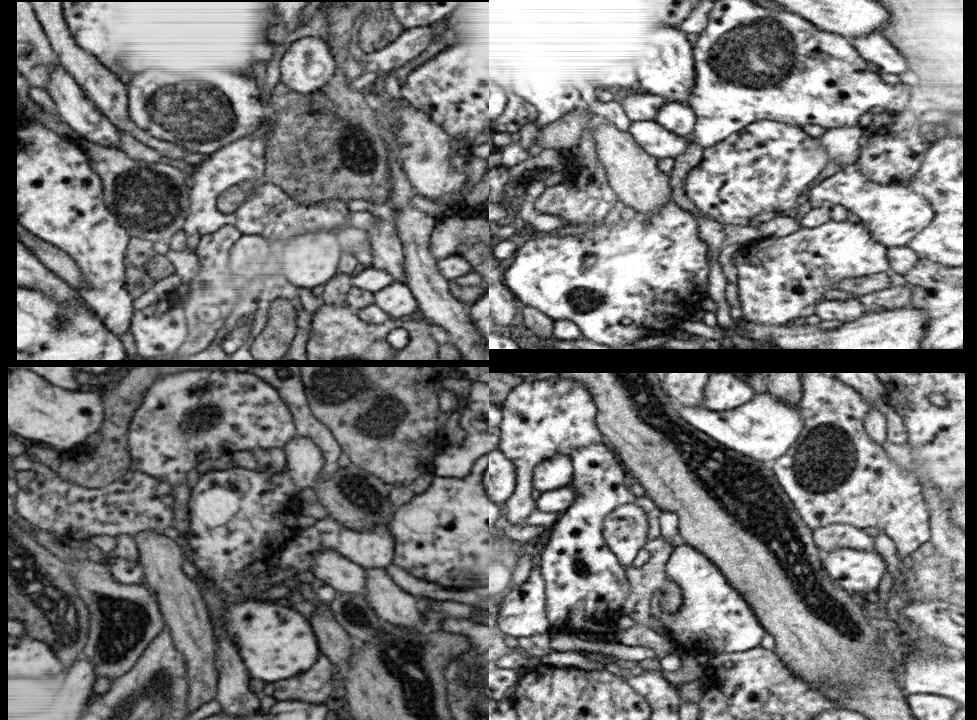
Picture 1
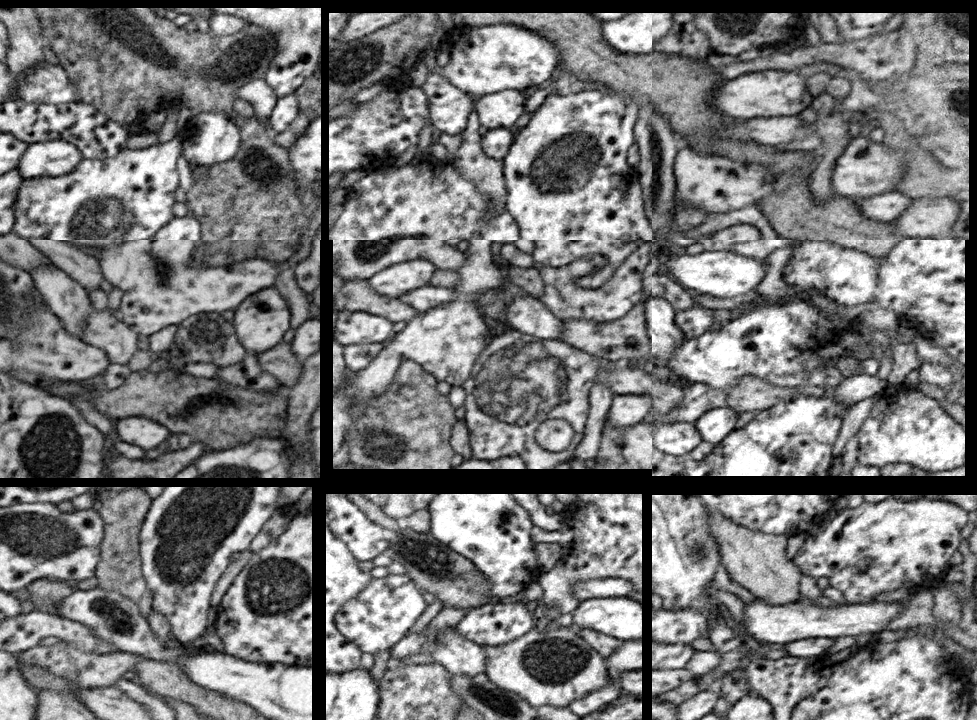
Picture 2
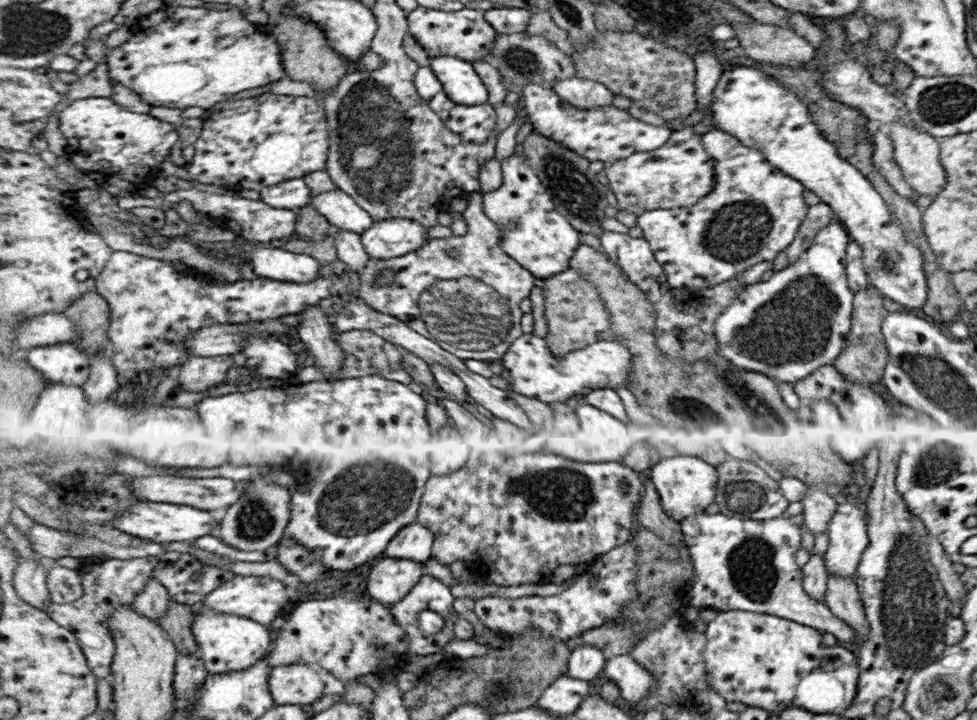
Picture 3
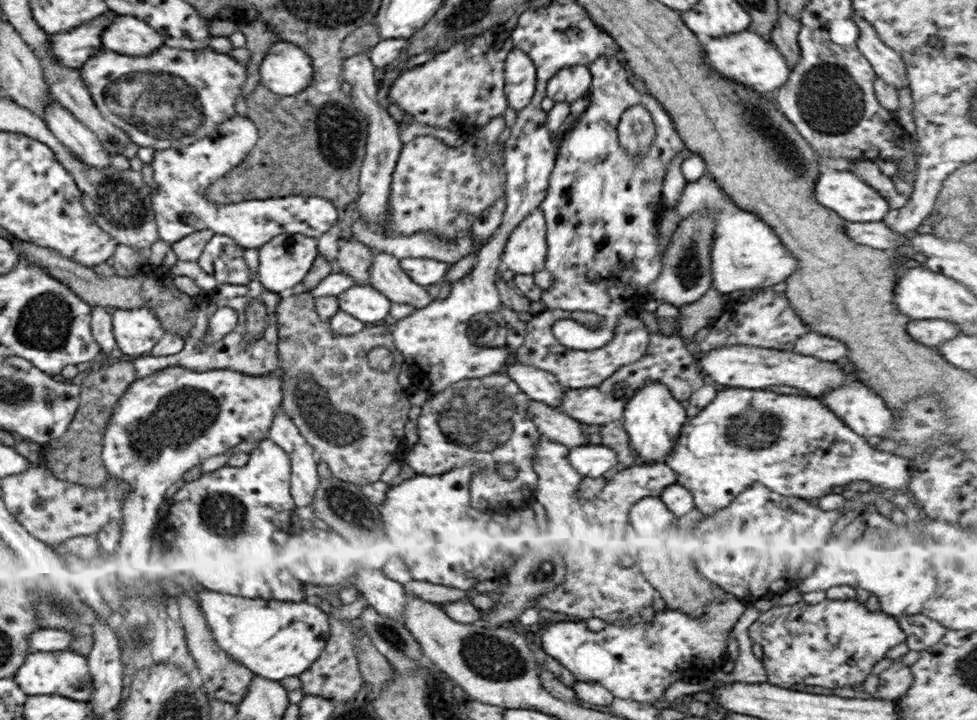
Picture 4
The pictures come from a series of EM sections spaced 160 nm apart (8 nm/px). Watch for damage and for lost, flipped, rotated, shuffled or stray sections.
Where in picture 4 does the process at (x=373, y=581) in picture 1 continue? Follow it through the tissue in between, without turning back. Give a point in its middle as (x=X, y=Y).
(x=494, y=665)

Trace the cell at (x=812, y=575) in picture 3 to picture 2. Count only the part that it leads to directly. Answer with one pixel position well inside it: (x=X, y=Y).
(x=86, y=269)

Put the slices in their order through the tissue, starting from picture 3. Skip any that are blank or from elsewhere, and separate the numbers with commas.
3, 2, 4, 1

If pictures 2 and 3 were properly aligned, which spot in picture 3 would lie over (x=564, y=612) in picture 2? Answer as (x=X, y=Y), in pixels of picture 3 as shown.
(x=495, y=102)

